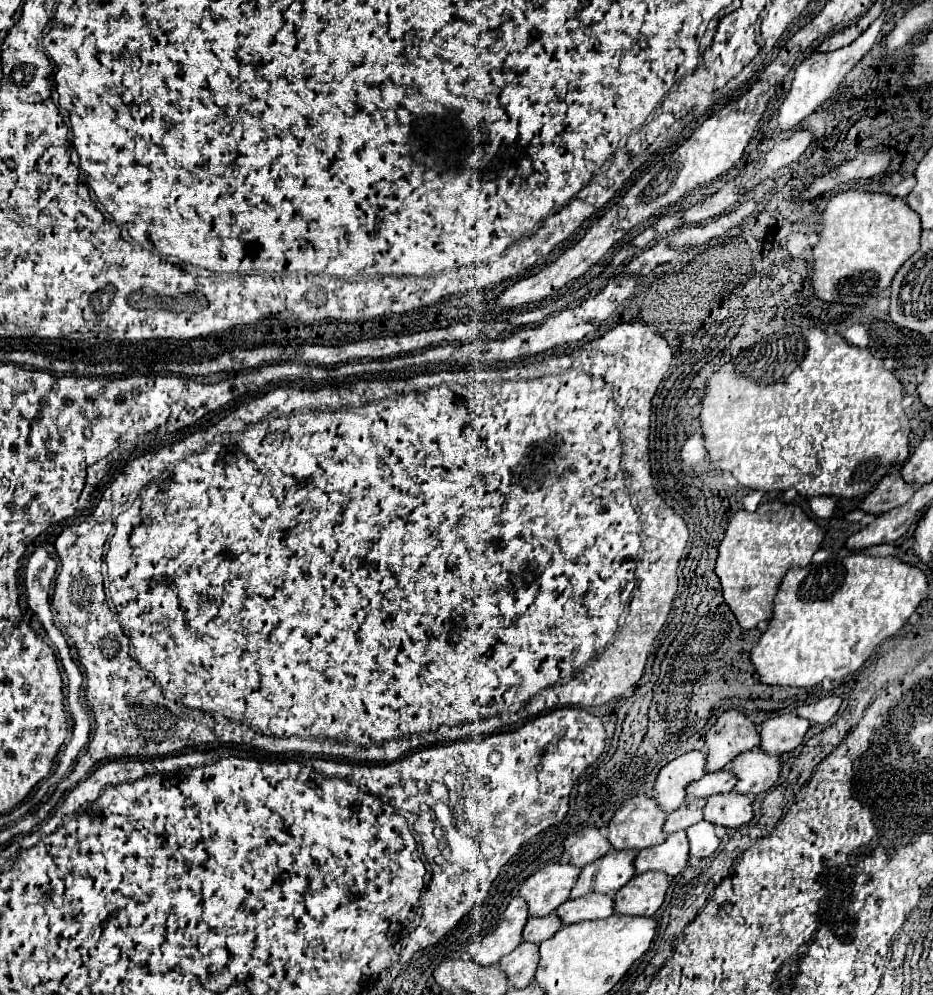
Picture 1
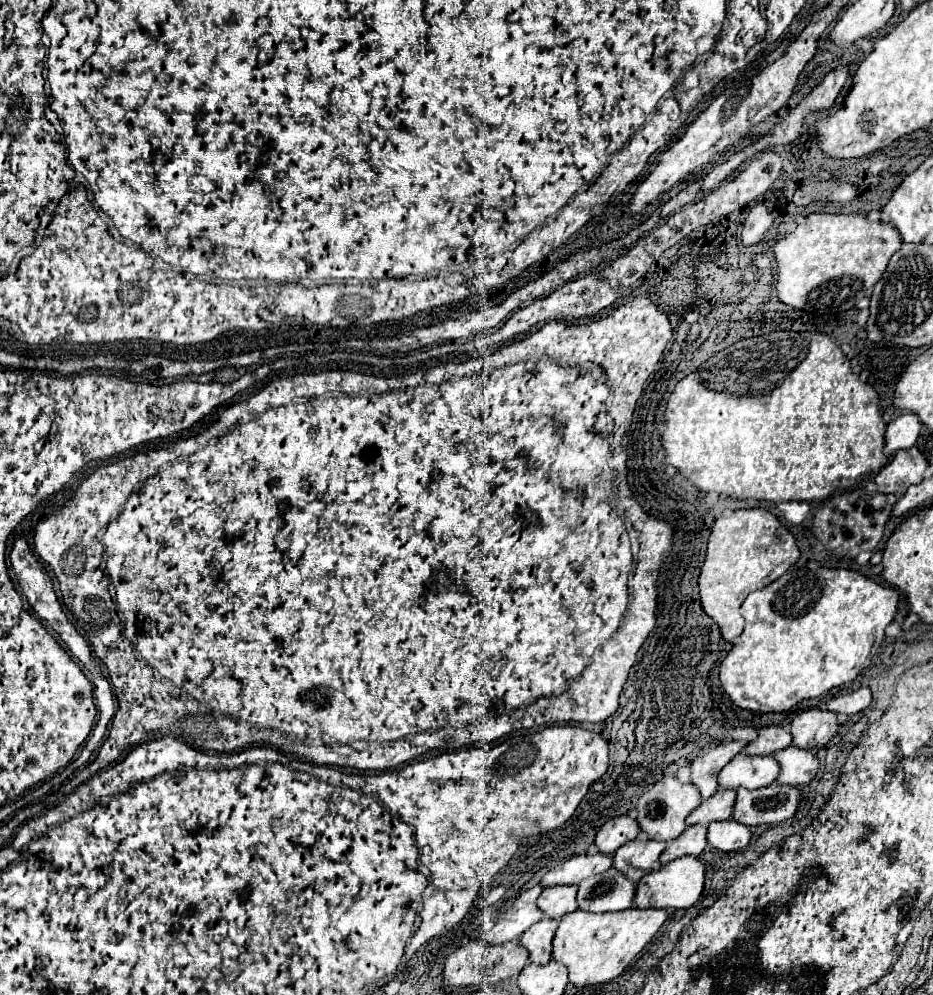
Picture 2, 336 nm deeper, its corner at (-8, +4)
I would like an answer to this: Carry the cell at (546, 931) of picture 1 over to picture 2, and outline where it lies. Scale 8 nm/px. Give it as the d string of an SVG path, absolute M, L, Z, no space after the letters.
M552 886L544 888L538 898L538 908L546 918L560 920L562 916L574 912L576 906L576 890L578 886Z

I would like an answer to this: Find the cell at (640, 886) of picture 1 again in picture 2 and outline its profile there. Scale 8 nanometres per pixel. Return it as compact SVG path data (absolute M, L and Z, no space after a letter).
M682 856L668 862L660 870L646 874L638 882L636 894L634 894L634 906L636 908L666 908L668 912L674 912L680 908L694 906L702 894L702 888L704 888L704 864L698 858Z

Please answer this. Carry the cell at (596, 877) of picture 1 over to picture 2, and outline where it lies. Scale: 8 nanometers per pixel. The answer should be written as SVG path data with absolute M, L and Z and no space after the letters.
M636 838L626 842L614 852L614 868L620 870L632 882L638 882L648 872L660 868L658 856L666 848L666 842L656 842L648 838Z

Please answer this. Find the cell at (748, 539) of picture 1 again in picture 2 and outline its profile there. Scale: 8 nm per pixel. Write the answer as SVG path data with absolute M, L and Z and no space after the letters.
M764 508L736 510L732 516L718 518L714 522L698 586L702 608L718 622L724 640L732 642L742 634L746 622L740 606L746 596L778 580L798 562L798 558L800 548L796 546L796 536L780 522L778 516Z

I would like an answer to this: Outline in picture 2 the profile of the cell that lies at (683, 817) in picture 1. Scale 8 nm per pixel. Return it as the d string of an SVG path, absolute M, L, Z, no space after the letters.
M718 788L714 796L710 796L708 800L704 800L688 818L686 824L704 824L708 826L710 822L718 822L718 820L728 820L732 814L732 806L734 806L734 798L736 792L734 790L726 790L726 788Z

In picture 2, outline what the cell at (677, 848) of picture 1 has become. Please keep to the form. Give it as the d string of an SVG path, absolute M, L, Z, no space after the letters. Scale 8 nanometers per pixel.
M694 824L684 830L676 840L672 840L666 850L660 854L660 864L668 864L680 856L694 856L698 858L706 848L706 826Z

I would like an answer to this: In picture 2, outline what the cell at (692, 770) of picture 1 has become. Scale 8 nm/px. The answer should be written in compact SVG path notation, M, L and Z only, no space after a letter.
M726 742L716 750L706 752L690 762L690 782L700 790L702 800L710 798L716 792L718 772L746 746L746 742Z

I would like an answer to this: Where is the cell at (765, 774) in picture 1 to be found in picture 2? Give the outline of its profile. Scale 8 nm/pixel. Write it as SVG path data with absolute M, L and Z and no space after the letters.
M788 746L784 750L778 750L772 756L780 764L780 774L776 778L778 784L788 784L788 786L808 784L818 770L816 756L808 750L796 748L796 746Z

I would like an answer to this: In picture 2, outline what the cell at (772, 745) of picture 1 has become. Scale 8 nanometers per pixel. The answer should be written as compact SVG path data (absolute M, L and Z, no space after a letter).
M828 710L800 712L790 726L794 738L792 744L802 750L816 750L824 746L838 732L836 714Z

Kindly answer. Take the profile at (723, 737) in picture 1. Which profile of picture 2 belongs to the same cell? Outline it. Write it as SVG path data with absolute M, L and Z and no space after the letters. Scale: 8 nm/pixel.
M768 726L768 728L762 728L758 738L746 746L744 754L748 754L748 756L758 756L758 754L768 756L768 754L774 754L776 750L788 748L790 744L792 744L790 732L786 732L780 726Z

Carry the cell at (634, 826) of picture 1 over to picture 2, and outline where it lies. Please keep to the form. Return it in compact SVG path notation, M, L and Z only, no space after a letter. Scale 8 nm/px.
M666 776L638 798L638 804L636 804L638 818L636 820L642 828L642 832L650 840L662 840L662 842L674 840L686 830L684 820L698 804L700 804L700 794L694 784L682 784L674 776Z

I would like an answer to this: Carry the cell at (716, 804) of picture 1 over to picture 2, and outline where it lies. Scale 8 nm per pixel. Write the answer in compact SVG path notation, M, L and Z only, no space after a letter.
M766 786L766 788L738 788L732 820L744 826L780 824L794 816L800 802L800 790L794 786Z

